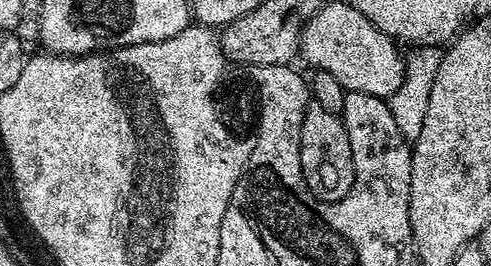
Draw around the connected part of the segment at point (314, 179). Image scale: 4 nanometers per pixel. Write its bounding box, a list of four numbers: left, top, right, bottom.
[299,106,354,204]

